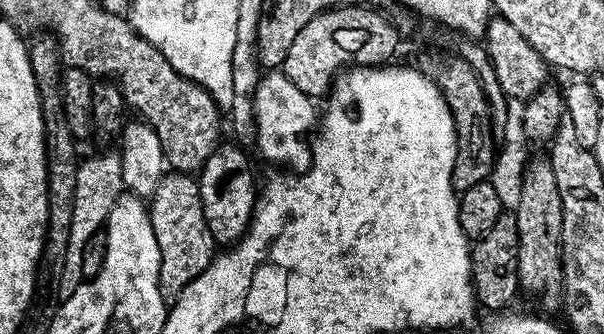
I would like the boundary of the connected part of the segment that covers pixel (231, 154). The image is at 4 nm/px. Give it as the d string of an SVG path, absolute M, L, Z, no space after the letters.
M223 142L208 157L208 161L197 172L200 201L204 209L204 221L212 233L215 244L233 245L242 238L250 219L254 216L256 202L256 183L250 159L238 147Z

